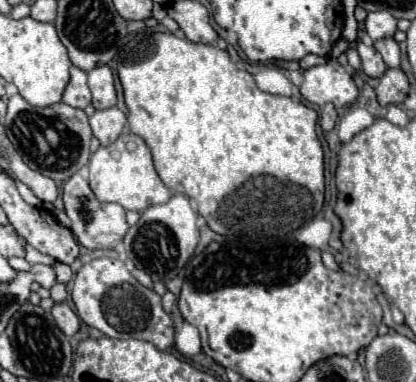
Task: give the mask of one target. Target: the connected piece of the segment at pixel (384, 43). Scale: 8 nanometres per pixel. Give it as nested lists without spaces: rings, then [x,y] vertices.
[[[382,38],[374,42],[374,48],[382,54],[384,62],[388,68],[398,68],[400,66],[400,48],[394,38]]]

